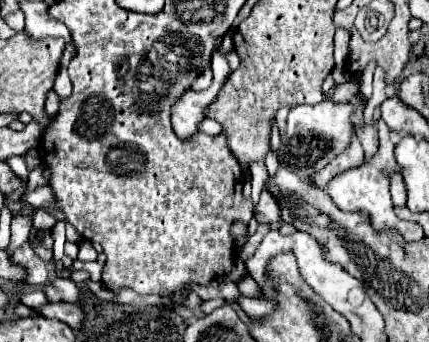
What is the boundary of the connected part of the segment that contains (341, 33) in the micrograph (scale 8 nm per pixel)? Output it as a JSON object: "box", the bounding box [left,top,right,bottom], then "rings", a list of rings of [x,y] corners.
{"box":[334,28,350,69],"rings":[[[338,28],[334,35],[334,61],[336,69],[343,69],[348,56],[350,34],[343,28]]]}

